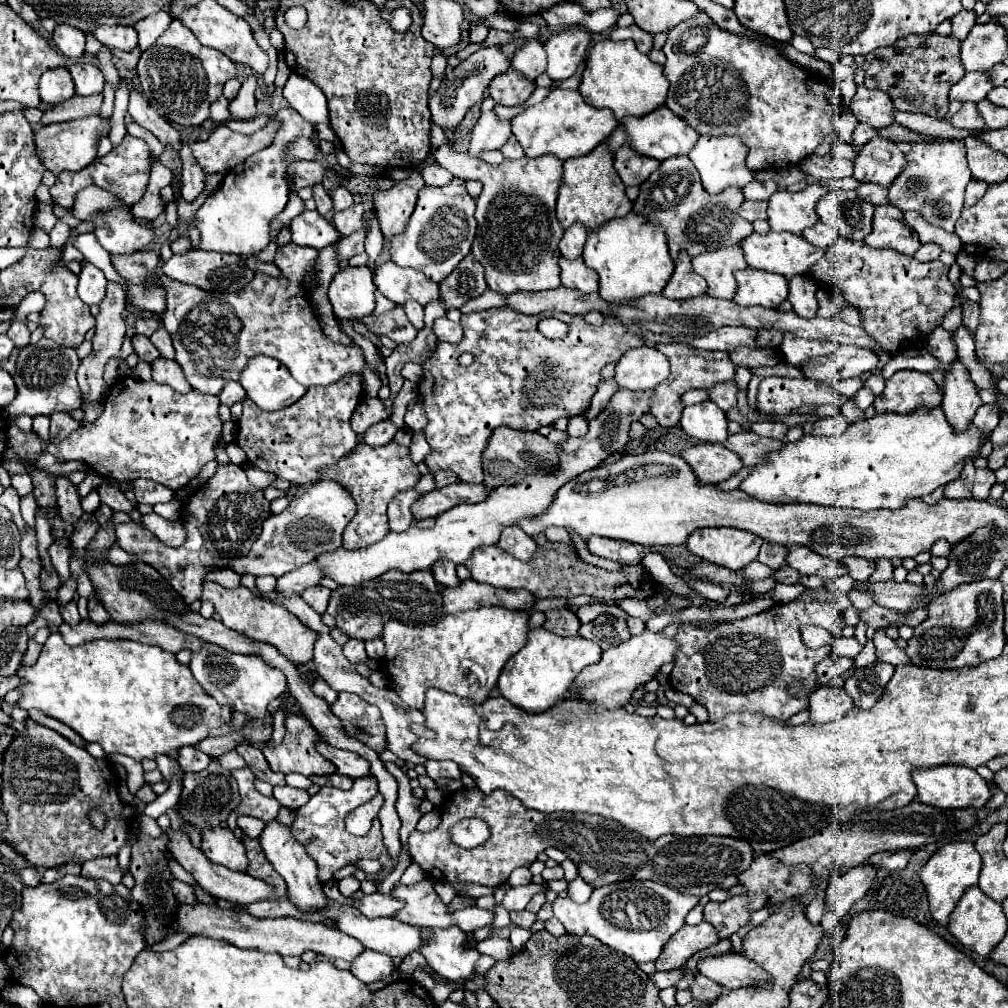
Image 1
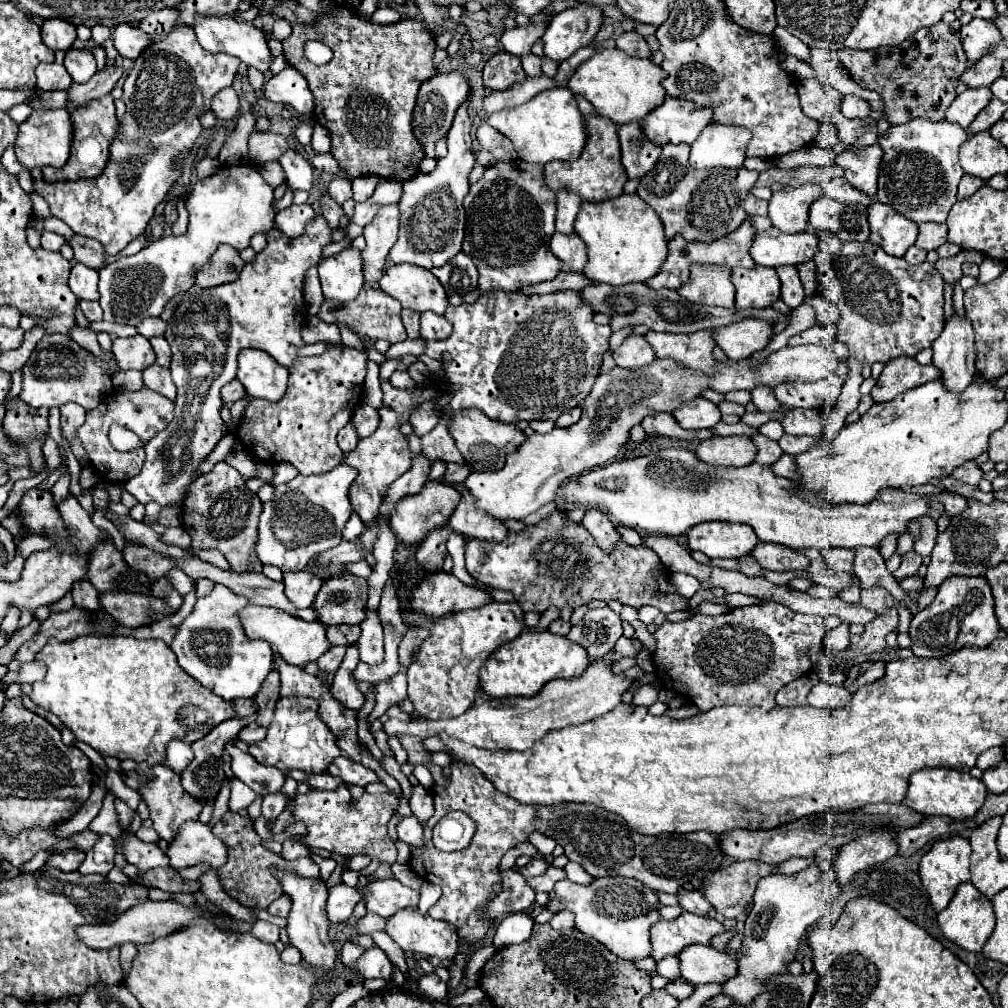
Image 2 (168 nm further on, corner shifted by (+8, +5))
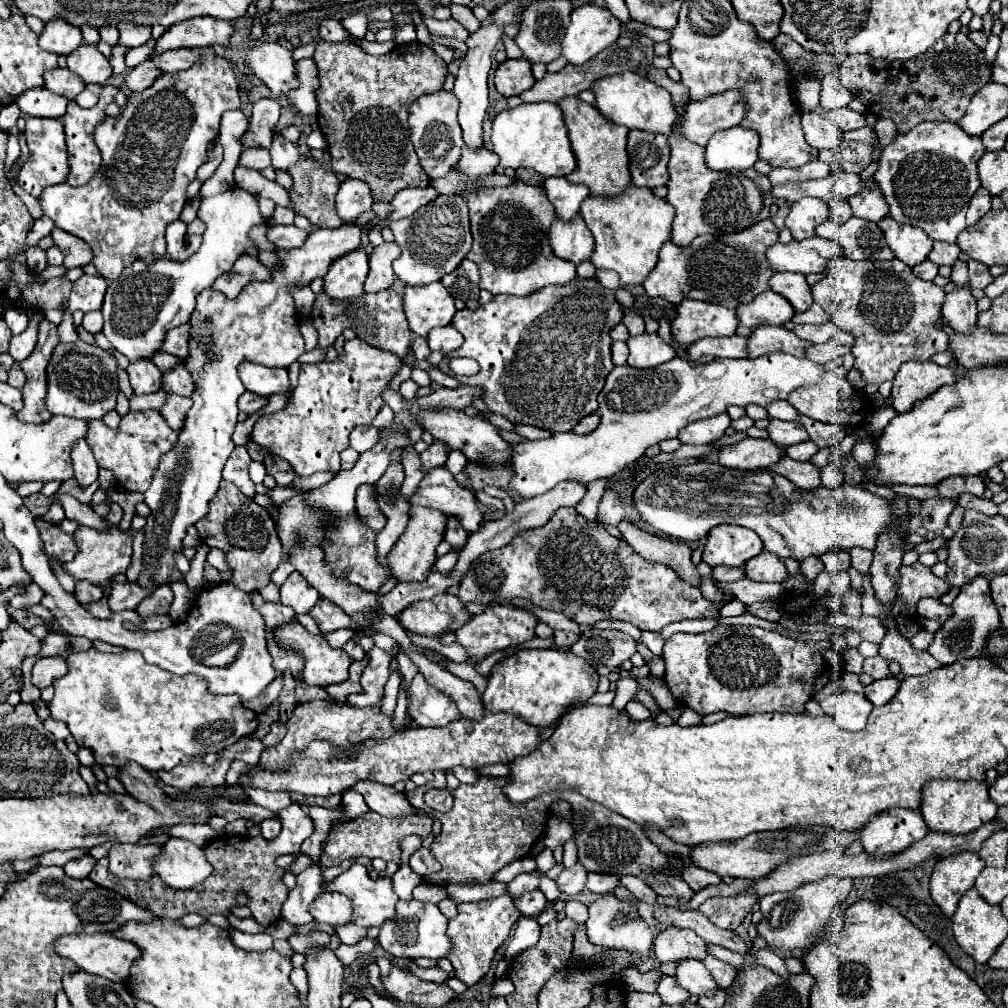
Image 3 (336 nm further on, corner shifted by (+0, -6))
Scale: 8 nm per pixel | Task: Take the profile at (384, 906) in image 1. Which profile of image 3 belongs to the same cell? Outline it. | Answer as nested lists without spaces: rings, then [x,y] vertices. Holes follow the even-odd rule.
[[[323,891],[311,905],[309,905],[311,915],[319,923],[327,925],[347,925],[351,921],[351,901],[341,895],[341,893],[329,893]]]

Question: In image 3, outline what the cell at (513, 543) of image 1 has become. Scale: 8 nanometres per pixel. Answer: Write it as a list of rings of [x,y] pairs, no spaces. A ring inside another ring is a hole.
[[[445,465],[433,467],[433,471],[425,473],[409,503],[459,517],[467,533],[475,533],[483,527],[481,511],[477,509],[477,499],[469,489],[461,487],[455,481],[455,477]]]

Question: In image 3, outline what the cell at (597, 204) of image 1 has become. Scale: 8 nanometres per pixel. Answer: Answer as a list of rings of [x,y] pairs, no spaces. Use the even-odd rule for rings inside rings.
[[[579,97],[561,99],[557,103],[563,111],[563,119],[569,131],[569,141],[573,155],[577,159],[577,169],[567,175],[571,183],[585,183],[591,191],[591,195],[607,195],[615,197],[625,187],[631,185],[629,175],[629,157],[627,157],[627,127],[615,125],[613,121],[605,119],[593,105],[581,101]]]

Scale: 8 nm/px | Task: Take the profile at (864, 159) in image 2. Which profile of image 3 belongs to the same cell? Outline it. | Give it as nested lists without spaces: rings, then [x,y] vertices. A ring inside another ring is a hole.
[[[863,183],[863,191],[859,195],[855,195],[853,199],[849,199],[849,205],[853,209],[853,217],[873,221],[873,223],[879,223],[889,213],[889,207],[887,207],[885,197],[881,195],[879,187],[875,187],[871,191],[865,183]]]

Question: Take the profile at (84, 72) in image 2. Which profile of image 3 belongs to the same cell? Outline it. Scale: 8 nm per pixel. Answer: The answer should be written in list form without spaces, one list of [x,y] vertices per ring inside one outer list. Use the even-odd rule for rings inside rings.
[[[83,43],[67,57],[67,67],[77,73],[85,83],[103,85],[113,75],[109,59],[95,45],[87,43]]]

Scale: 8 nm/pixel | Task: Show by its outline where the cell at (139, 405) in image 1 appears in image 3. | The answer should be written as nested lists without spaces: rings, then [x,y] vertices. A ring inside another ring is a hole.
[[[131,411],[121,419],[117,431],[109,429],[103,421],[89,421],[89,437],[87,443],[99,463],[99,467],[115,473],[119,485],[125,491],[145,493],[149,483],[153,481],[153,471],[157,471],[157,463],[173,443],[177,443],[177,431],[173,431],[159,411]]]

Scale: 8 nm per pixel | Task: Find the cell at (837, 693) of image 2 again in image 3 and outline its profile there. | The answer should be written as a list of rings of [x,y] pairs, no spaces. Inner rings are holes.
[[[839,691],[827,697],[821,703],[823,711],[835,719],[835,723],[849,731],[861,731],[867,723],[867,717],[873,709],[869,699],[865,699],[863,693],[851,693],[851,691]]]

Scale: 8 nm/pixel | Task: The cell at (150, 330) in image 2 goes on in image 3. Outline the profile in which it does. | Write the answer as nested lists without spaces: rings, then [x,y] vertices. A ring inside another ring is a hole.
[[[189,323],[185,325],[179,325],[177,329],[171,329],[167,335],[165,335],[165,343],[163,343],[163,349],[165,353],[171,353],[171,355],[177,355],[181,359],[187,359],[189,357]]]

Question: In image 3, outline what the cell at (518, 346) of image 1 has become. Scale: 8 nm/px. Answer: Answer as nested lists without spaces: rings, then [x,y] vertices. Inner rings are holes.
[[[575,277],[565,285],[549,285],[533,295],[509,297],[495,295],[489,303],[477,309],[457,311],[453,317],[455,329],[465,337],[465,343],[449,353],[439,369],[451,377],[457,377],[449,369],[451,357],[471,357],[479,363],[479,373],[473,383],[485,389],[485,405],[511,423],[527,423],[551,433],[571,431],[583,417],[597,411],[597,395],[613,369],[611,363],[611,329],[623,319],[621,305],[615,299],[613,289],[605,289],[599,279]]]

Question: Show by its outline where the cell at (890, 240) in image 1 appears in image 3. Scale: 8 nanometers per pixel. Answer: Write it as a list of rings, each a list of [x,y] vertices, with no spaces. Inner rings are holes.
[[[889,215],[879,221],[879,227],[887,239],[887,245],[891,247],[891,251],[899,261],[907,263],[909,267],[915,267],[927,259],[933,247],[933,239],[929,239],[925,231],[913,225],[897,223]]]

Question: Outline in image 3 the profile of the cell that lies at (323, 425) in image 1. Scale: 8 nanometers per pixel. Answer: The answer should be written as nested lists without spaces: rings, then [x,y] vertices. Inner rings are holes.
[[[361,339],[345,343],[343,359],[333,363],[301,365],[299,385],[293,391],[287,409],[263,415],[251,433],[251,441],[291,463],[297,475],[313,475],[317,471],[339,473],[339,453],[349,447],[349,433],[357,425],[369,425],[383,405],[381,391],[389,385],[403,361],[381,349],[373,349]]]

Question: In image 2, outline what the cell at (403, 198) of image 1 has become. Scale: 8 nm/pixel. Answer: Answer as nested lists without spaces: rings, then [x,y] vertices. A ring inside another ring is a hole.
[[[397,204],[381,206],[377,210],[375,218],[363,230],[363,236],[367,240],[367,246],[361,252],[363,274],[365,274],[365,282],[369,282],[373,286],[379,282],[383,268],[385,268],[387,254],[393,248],[393,244],[397,242],[399,218],[401,218],[401,212],[399,212]]]

